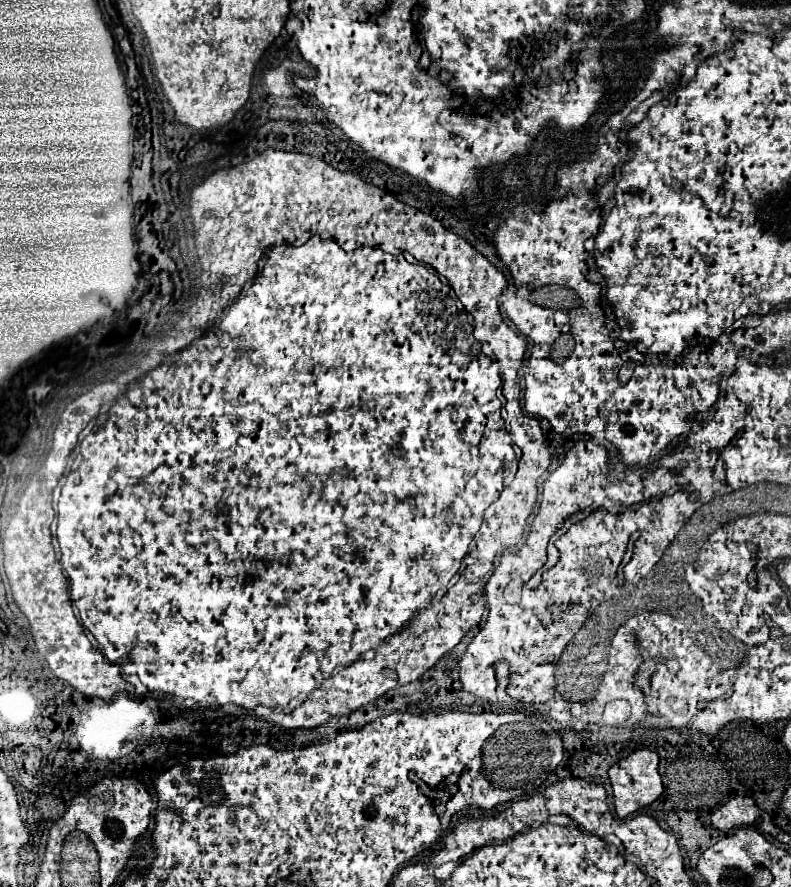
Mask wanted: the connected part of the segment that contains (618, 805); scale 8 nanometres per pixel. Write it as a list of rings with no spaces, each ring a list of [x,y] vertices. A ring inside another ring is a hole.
[[[648,749],[634,751],[632,755],[620,759],[616,765],[610,767],[608,773],[610,773],[612,789],[614,789],[614,809],[616,809],[616,815],[620,819],[628,817],[630,813],[634,813],[640,807],[650,805],[664,791],[662,779],[660,779],[660,773],[658,773],[658,753],[648,751]]]

